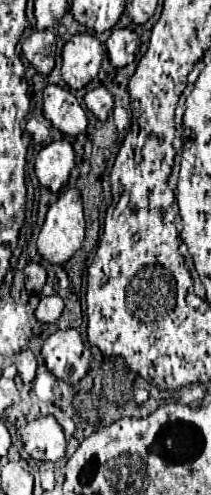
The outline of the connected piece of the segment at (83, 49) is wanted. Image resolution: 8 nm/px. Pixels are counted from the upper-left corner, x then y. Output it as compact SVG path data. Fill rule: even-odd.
M74 34L62 50L62 78L72 90L84 88L96 78L104 48L94 34Z

